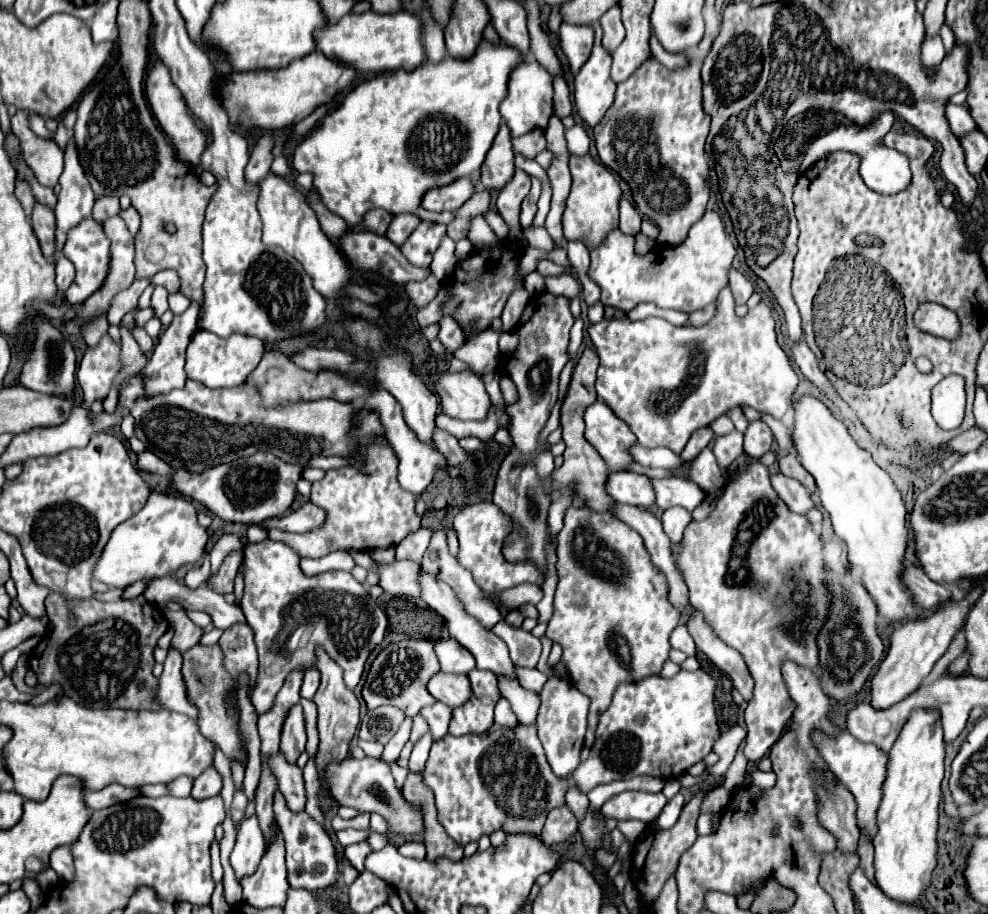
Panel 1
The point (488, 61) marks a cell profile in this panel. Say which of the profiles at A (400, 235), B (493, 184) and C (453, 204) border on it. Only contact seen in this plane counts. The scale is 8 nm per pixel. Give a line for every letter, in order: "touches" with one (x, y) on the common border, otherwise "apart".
A: touches (403, 213)
B: touches (490, 147)
C: touches (443, 185)

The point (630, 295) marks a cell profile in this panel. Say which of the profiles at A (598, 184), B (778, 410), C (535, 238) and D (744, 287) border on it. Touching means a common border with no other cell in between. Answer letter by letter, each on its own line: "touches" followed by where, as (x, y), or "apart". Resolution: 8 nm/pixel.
A: touches (602, 238)
B: touches (721, 291)
C: apart
D: touches (727, 273)

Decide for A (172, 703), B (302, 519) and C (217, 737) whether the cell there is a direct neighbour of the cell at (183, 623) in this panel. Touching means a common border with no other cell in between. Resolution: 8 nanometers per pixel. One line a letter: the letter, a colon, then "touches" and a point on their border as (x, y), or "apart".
A: touches (176, 650)
B: apart
C: touches (191, 648)

